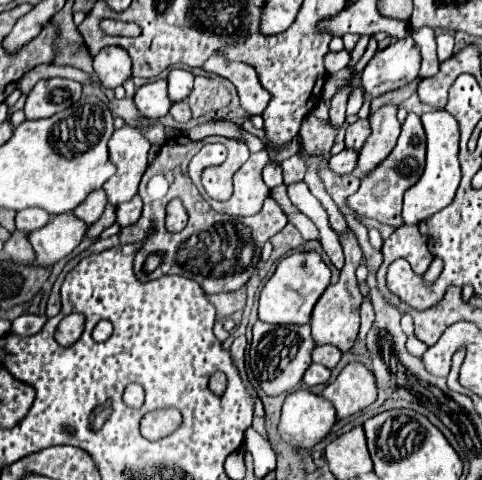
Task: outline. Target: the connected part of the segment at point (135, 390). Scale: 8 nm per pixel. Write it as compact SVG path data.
M130 384L127 386L127 388L124 391L123 394L123 401L128 405L129 407L140 407L142 406L144 402L144 389L138 385L138 384Z

